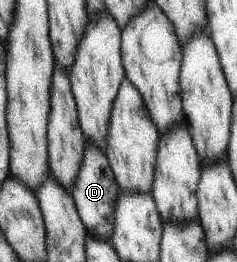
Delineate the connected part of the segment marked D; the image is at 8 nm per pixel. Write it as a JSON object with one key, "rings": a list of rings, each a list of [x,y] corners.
{"rings":[[[86,137],[82,148],[77,175],[71,184],[69,195],[72,197],[76,212],[86,231],[101,239],[109,240],[113,229],[111,217],[113,215],[113,204],[115,203],[116,195],[119,193],[119,188],[112,177],[112,171],[109,169],[109,164],[103,151]]]}

